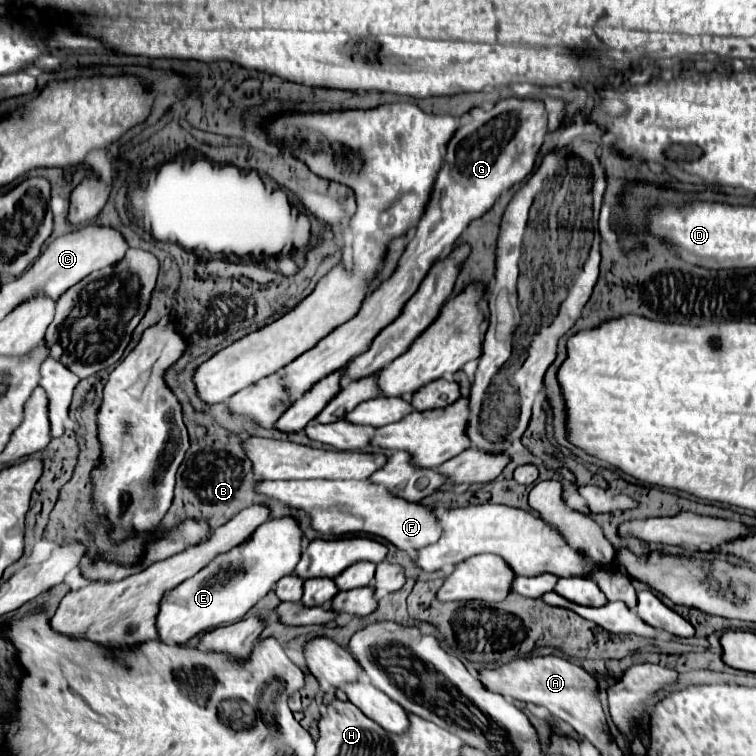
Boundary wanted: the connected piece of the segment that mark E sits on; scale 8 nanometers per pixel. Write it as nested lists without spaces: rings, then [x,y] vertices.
[[[269,519],[247,541],[217,555],[199,573],[165,591],[157,613],[159,641],[185,645],[191,637],[203,631],[243,619],[245,613],[263,599],[281,577],[295,571],[301,557],[301,539],[303,531],[299,529],[297,519]]]

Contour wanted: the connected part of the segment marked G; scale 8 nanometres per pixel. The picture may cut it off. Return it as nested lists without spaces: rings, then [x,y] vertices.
[[[511,97],[499,101],[489,111],[473,107],[469,115],[471,121],[459,127],[447,143],[447,153],[433,183],[429,203],[415,227],[415,233],[405,253],[399,259],[397,271],[363,301],[359,313],[353,319],[339,325],[313,349],[309,349],[285,367],[283,381],[293,401],[309,391],[319,379],[341,369],[357,355],[365,353],[377,333],[393,319],[397,319],[403,305],[419,289],[419,283],[431,269],[433,261],[441,257],[443,251],[449,251],[463,233],[463,229],[473,219],[479,219],[503,191],[511,189],[515,183],[521,183],[531,173],[537,153],[547,135],[547,111],[543,101]]]

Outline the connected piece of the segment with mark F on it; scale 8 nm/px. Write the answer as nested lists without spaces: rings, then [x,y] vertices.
[[[261,481],[257,485],[257,493],[279,499],[285,505],[305,509],[311,515],[313,529],[331,537],[367,533],[391,541],[397,549],[417,551],[435,543],[443,531],[433,509],[395,497],[385,485],[375,485],[371,481]]]

